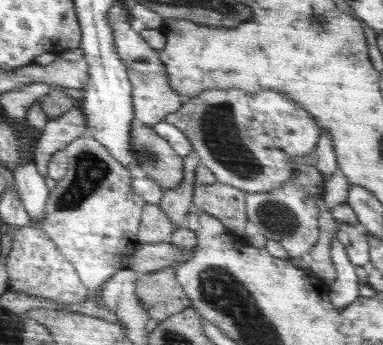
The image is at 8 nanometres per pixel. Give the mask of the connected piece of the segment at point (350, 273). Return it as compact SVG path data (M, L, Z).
M335 237L330 251L337 279L327 287L331 294L331 303L338 309L345 308L360 298L360 283L357 279L356 266L350 263L344 246Z

